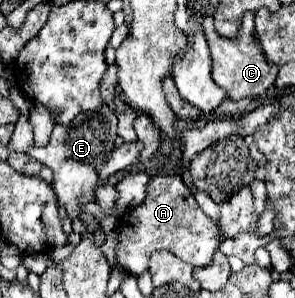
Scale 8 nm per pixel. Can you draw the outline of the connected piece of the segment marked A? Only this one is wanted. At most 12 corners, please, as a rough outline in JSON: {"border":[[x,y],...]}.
{"border":[[179,175],[153,177],[119,215],[117,261],[145,273],[151,253],[193,267],[221,245],[217,223]]}

